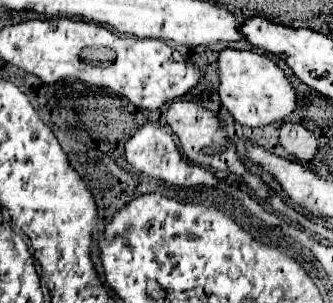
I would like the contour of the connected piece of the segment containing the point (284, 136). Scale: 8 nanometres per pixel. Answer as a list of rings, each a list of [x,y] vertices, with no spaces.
[[[283,123],[279,127],[279,143],[289,155],[293,155],[299,161],[313,159],[317,151],[317,141],[313,133],[309,133],[299,123]]]

